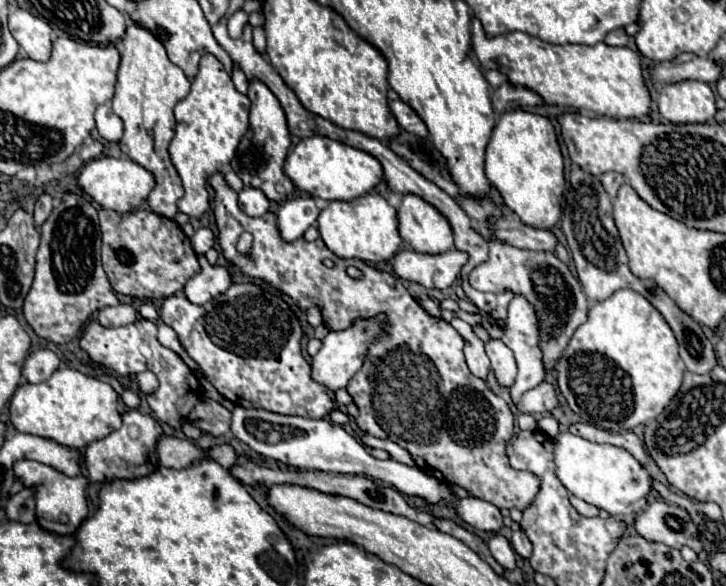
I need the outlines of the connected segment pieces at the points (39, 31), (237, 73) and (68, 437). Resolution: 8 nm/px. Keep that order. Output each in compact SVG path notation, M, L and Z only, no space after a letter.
M17 9L9 15L9 31L21 45L21 49L35 61L49 61L51 57L51 27L33 17L25 9Z
M233 67L232 81L236 89L242 93L247 94L248 92L248 80L245 74L238 67Z
M71 367L57 369L57 373L43 383L21 385L11 399L9 417L21 433L47 437L75 449L85 449L89 443L99 441L121 427L119 395L113 387Z

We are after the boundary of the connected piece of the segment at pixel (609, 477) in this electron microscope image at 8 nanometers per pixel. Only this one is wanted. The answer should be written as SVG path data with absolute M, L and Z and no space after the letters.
M569 431L555 437L555 465L559 481L579 499L607 511L613 517L637 513L647 507L647 495L651 491L651 477L647 469L639 465L625 449L613 445L599 445L581 439Z

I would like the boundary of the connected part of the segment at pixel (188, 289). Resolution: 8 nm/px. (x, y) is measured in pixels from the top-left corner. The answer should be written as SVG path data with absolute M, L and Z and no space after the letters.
M199 257L199 265L201 265L201 273L193 275L185 283L183 295L187 297L187 301L193 301L195 305L205 305L213 297L225 293L225 289L231 285L231 277L225 267L209 265L205 257Z

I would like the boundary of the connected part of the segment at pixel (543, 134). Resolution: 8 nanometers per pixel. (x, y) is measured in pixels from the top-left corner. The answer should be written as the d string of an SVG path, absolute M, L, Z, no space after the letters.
M509 111L497 121L485 153L485 175L501 193L505 205L531 227L553 227L561 217L563 199L563 155L555 127L543 115L529 111Z

